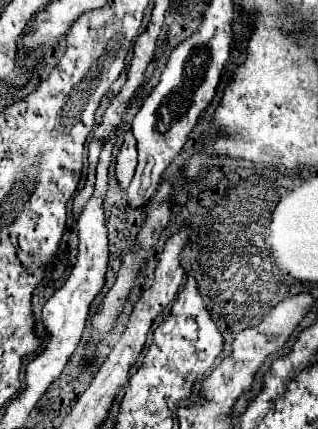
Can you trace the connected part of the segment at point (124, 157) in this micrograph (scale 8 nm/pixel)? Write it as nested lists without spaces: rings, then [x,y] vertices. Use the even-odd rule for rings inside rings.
[[[128,130],[124,134],[122,148],[116,156],[116,178],[118,178],[118,184],[122,190],[128,188],[128,184],[134,176],[134,170],[136,170],[136,140],[134,140],[132,132]]]

